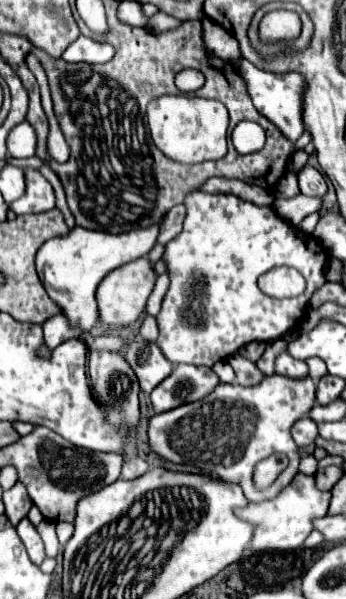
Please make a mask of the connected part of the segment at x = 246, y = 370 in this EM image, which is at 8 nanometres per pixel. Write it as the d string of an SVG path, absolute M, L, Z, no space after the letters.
M240 354L230 356L228 362L230 362L230 366L232 366L234 372L236 372L236 382L242 384L242 386L258 384L258 382L264 378L264 374L254 366L254 362L250 362L248 358L244 358L244 356L240 356Z

